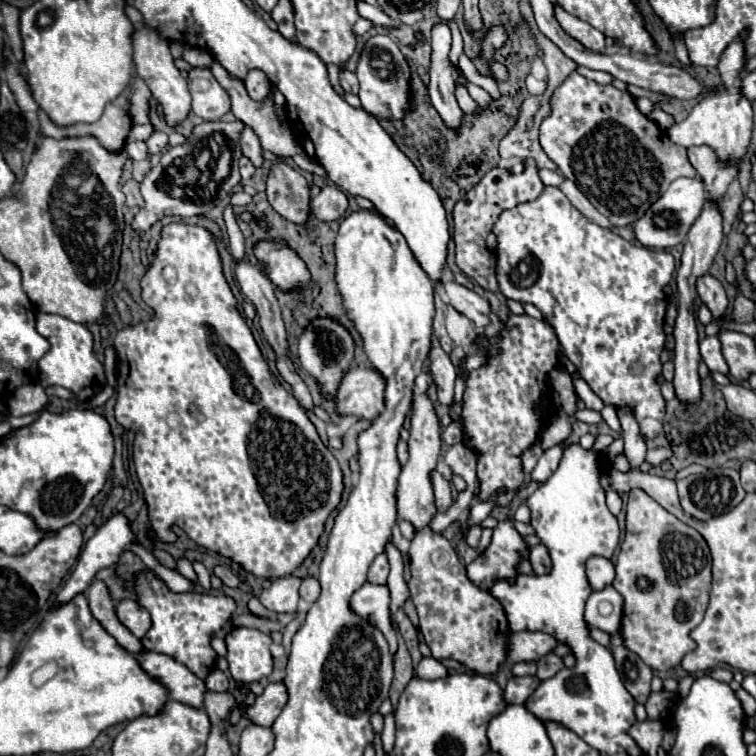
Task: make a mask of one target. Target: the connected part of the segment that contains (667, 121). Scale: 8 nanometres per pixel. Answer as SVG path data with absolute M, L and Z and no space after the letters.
M654 108L654 110L648 114L648 118L654 120L662 130L668 130L668 128L674 124L674 118L672 118L668 112L660 110L660 108Z

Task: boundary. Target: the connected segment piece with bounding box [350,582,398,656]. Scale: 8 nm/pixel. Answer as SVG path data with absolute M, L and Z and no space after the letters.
M364 582L354 592L350 604L358 616L370 620L378 630L382 630L382 634L388 640L390 653L394 656L398 649L398 641L397 630L394 630L392 620L390 620L390 612L388 612L388 606L390 606L388 586Z

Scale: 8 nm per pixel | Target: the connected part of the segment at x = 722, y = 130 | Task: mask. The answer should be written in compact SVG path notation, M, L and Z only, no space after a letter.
M746 30L736 40L732 40L728 48L722 52L720 62L718 62L720 84L704 94L704 98L694 106L694 110L684 122L674 124L668 130L668 136L674 144L680 144L680 146L708 144L718 152L722 160L742 158L746 154L750 136L752 136L752 104L740 92L740 72L744 70L744 64L746 64L744 38L746 38Z

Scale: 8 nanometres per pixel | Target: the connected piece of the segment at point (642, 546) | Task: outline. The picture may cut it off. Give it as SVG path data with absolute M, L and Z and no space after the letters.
M632 488L628 492L626 506L626 536L616 558L616 578L612 586L626 598L622 616L622 636L626 648L636 652L652 670L670 670L678 666L684 654L696 648L690 638L692 628L702 622L708 606L710 582L712 582L712 558L706 540L688 524L680 522L674 514L664 510L644 490Z

